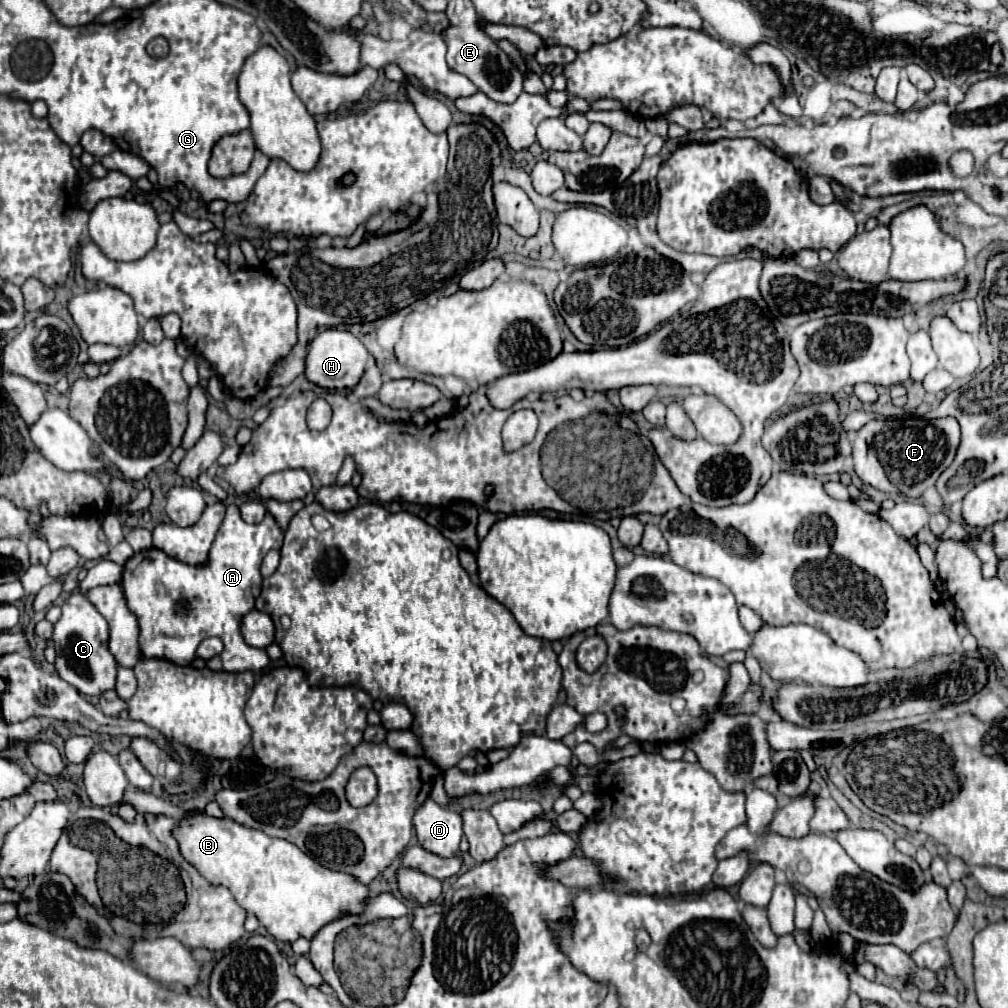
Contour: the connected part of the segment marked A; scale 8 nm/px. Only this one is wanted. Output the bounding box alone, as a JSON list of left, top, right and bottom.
[120,504,284,672]

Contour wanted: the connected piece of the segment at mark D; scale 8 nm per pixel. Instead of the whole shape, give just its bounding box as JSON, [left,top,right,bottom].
[412,800,462,854]

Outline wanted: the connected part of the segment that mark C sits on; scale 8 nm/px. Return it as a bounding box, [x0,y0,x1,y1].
[54,590,116,696]

